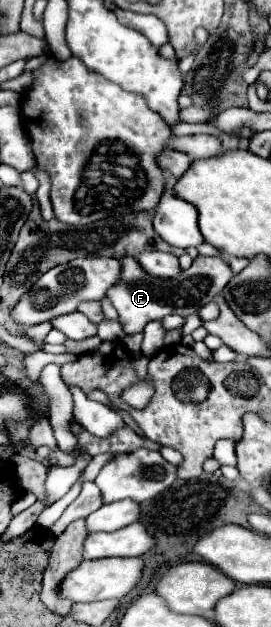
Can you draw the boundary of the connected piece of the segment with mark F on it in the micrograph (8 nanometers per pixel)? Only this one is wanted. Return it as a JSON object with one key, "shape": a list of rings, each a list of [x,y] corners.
{"shape":[[[134,257],[120,259],[122,271],[120,271],[120,283],[114,285],[114,289],[108,289],[108,297],[118,311],[118,321],[126,335],[134,335],[144,329],[146,323],[164,319],[166,315],[182,315],[188,317],[192,313],[198,313],[206,303],[210,303],[232,279],[232,269],[224,257],[196,257],[192,267],[186,271],[180,271],[174,279],[160,279],[144,273],[140,269],[140,263]]]}

